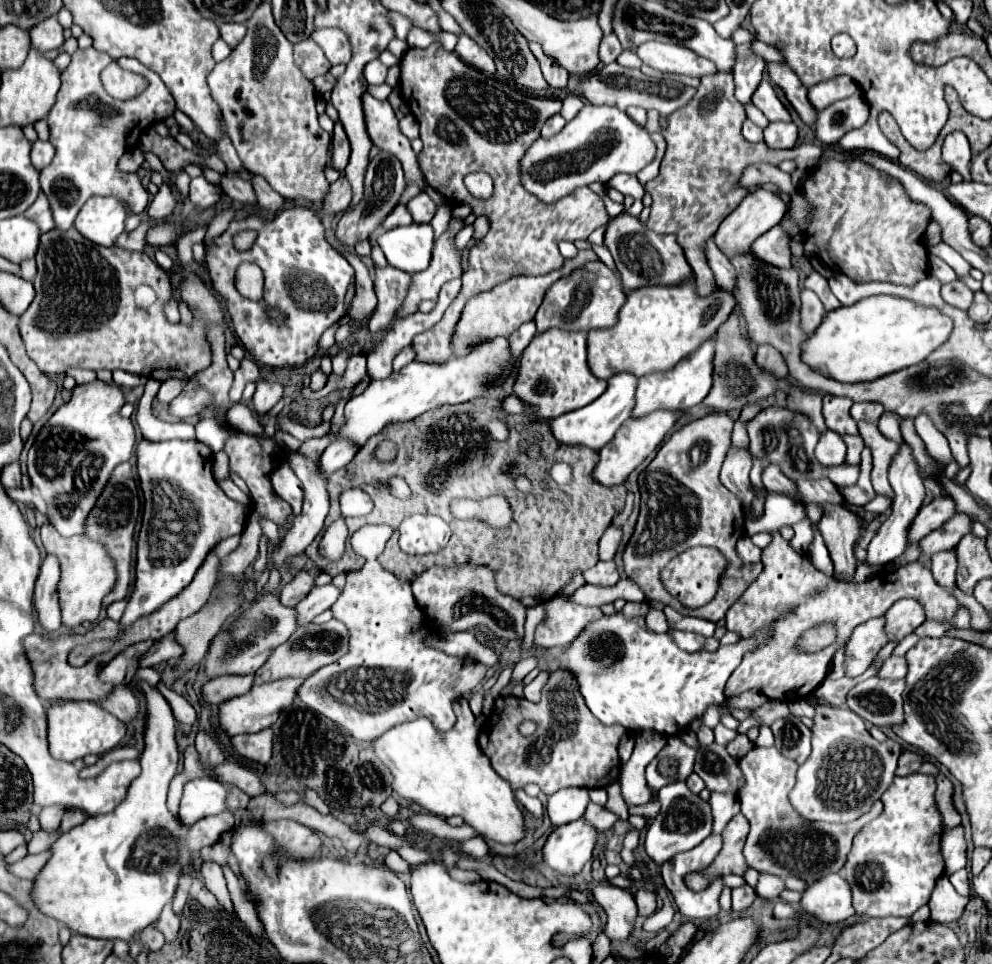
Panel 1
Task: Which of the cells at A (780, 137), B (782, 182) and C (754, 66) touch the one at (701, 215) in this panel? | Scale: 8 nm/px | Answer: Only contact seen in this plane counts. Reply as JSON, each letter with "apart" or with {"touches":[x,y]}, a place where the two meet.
{"A":{"touches":[779,149]},"B":{"touches":[749,166]},"C":{"touches":[734,91]}}

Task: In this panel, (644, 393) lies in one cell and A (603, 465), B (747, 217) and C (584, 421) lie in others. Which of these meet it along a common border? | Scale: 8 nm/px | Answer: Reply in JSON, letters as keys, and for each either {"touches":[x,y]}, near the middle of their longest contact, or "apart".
{"A":{"touches":[658,410]},"B":"apart","C":{"touches":[634,397]}}

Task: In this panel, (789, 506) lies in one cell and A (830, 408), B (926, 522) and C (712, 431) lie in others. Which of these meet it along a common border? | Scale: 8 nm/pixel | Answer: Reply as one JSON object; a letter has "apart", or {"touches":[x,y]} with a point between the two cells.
{"A":"apart","B":"apart","C":{"touches":[744,526]}}

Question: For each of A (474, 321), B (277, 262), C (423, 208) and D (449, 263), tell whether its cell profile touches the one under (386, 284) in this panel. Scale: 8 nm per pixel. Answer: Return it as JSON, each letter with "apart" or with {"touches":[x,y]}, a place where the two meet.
{"A":"apart","B":"apart","C":"apart","D":{"touches":[405,296]}}

